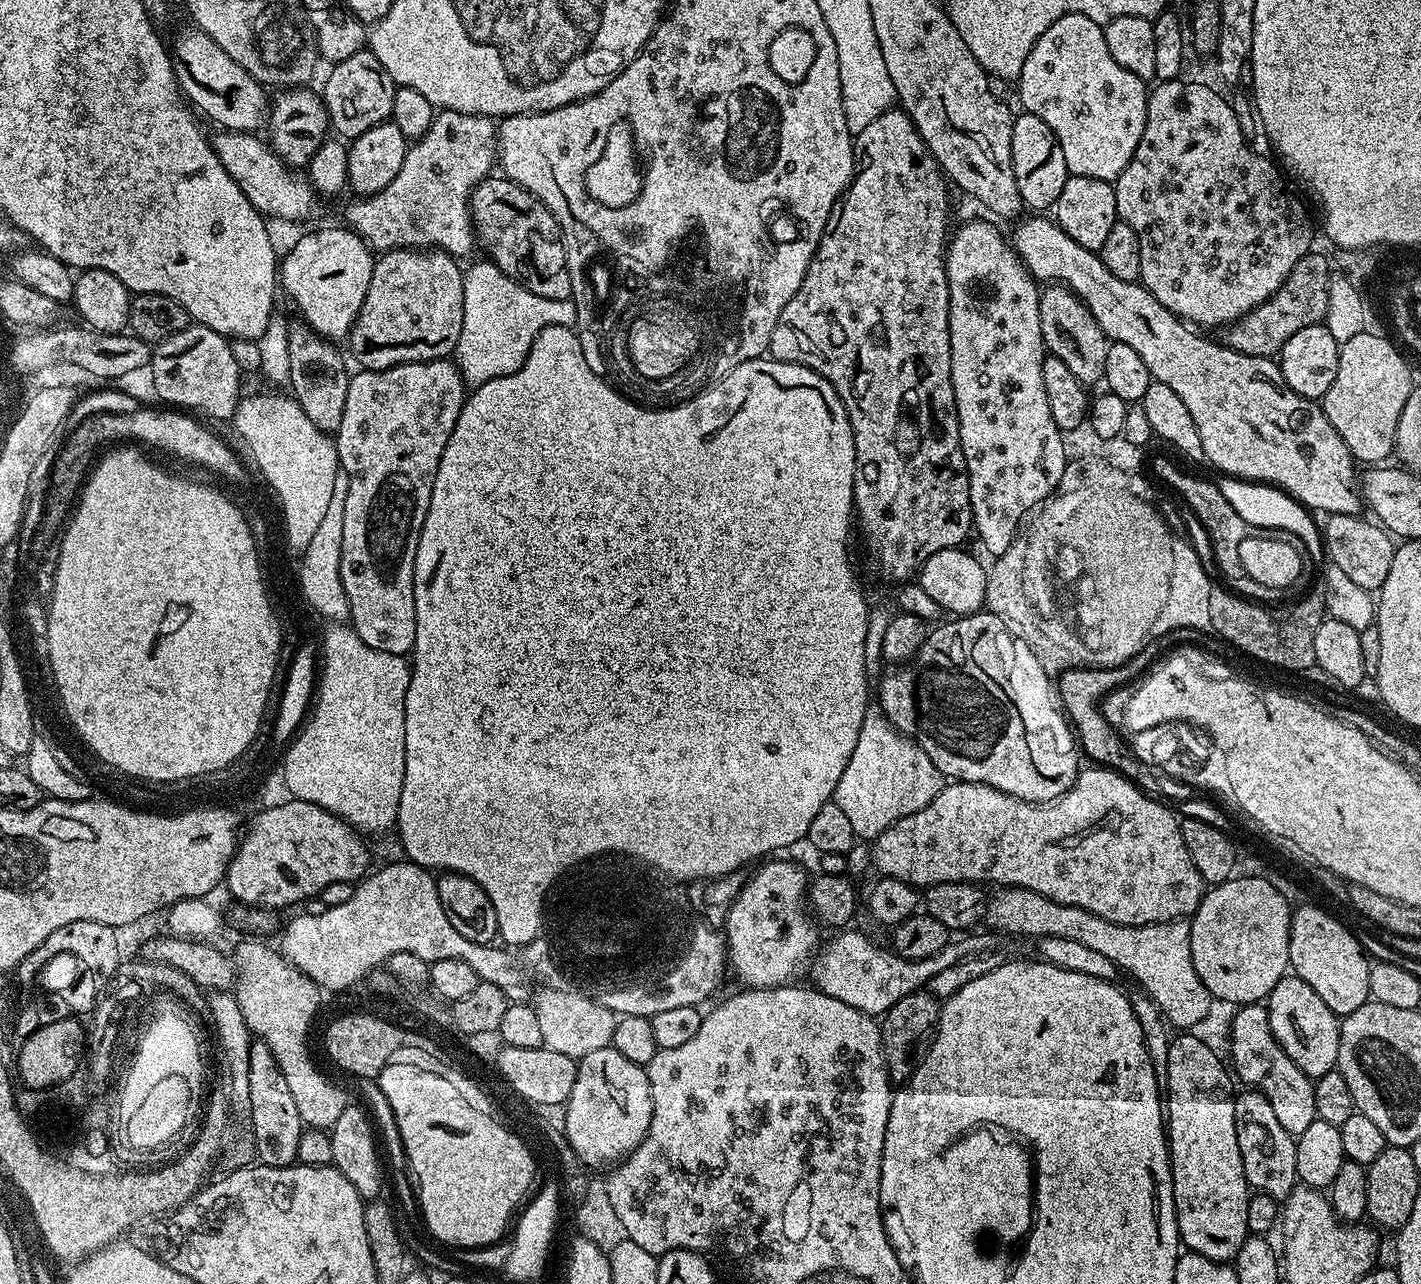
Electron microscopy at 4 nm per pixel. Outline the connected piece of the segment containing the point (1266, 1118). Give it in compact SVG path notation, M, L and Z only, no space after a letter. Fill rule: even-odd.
M1244 1090L1236 1096L1234 1122L1238 1134L1238 1150L1242 1154L1242 1170L1248 1179L1249 1189L1270 1194L1277 1202L1288 1199L1292 1189L1297 1187L1296 1179L1296 1141L1278 1122L1274 1106L1262 1093L1255 1090Z

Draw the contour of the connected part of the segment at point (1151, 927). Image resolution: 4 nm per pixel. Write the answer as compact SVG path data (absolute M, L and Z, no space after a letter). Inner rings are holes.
M1005 887L995 897L994 895L989 899L988 910L986 913L986 924L989 929L995 930L997 933L1005 934L1004 932L1013 932L1016 936L1032 936L1031 938L1039 938L1041 936L1049 936L1050 938L1070 938L1070 942L1082 942L1087 947L1092 948L1098 953L1101 953L1105 958L1110 958L1110 962L1114 962L1117 969L1121 973L1129 972L1134 979L1137 980L1139 987L1143 989L1147 995L1151 996L1154 1003L1158 1005L1160 1011L1164 1013L1164 1019L1168 1021L1169 1025L1176 1030L1192 1030L1195 1024L1200 1024L1208 1016L1208 1011L1214 1007L1212 995L1206 990L1206 986L1202 986L1202 978L1198 978L1198 970L1194 970L1194 958L1190 958L1190 923L1187 919L1171 920L1168 924L1147 924L1146 926L1122 926L1114 922L1106 922L1106 918L1098 918L1098 914L1090 914L1081 908L1068 908L1065 904L1054 902L1050 898L1046 898L1042 894L1038 894L1029 888L1010 888Z

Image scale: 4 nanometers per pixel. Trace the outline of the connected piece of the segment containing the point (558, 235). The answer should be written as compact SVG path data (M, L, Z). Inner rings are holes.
M485 178L472 192L472 226L479 247L488 251L487 259L511 280L519 280L538 298L567 300L571 294L567 254L560 224L534 194L512 180Z

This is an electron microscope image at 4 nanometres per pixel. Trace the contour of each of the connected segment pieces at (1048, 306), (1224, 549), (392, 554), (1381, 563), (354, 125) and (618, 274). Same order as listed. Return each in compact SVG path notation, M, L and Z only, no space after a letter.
M1052 282L1047 285L1040 293L1040 321L1042 322L1042 338L1044 347L1051 355L1062 358L1066 366L1070 369L1070 374L1078 378L1081 384L1091 386L1092 383L1103 381L1104 371L1106 370L1106 350L1110 343L1108 335L1098 326L1094 314L1084 303L1068 289L1063 283Z
M1164 456L1158 457L1153 462L1152 472L1158 479L1165 480L1169 484L1167 487L1184 504L1188 503L1188 508L1196 515L1197 522L1208 531L1208 540L1212 543L1212 556L1216 559L1217 570L1228 580L1243 581L1245 574L1242 570L1242 561L1238 558L1238 546L1242 546L1242 542L1246 542L1246 538L1254 535L1254 529L1242 520L1234 507L1230 506L1230 502L1223 497L1218 483L1203 480L1200 476L1191 476L1190 473L1183 472L1174 461L1167 460Z
M451 359L426 360L413 364L399 364L393 368L365 368L357 371L348 381L346 390L346 406L342 410L340 428L334 434L336 453L340 466L349 475L349 489L346 495L345 513L343 515L341 584L345 587L346 598L349 599L350 627L366 642L366 646L374 646L374 650L382 650L386 654L407 657L414 646L416 637L416 611L414 610L414 558L418 550L418 538L422 534L422 522L426 522L426 514L430 506L430 494L434 486L434 478L438 470L438 462L442 458L442 450L446 450L446 442L454 430L454 422L458 422L458 414L466 399L466 385Z
M1330 514L1322 526L1323 545L1330 562L1344 571L1351 581L1363 589L1376 592L1390 574L1396 544L1393 537L1375 521L1364 519L1361 515Z
M361 50L350 58L335 61L331 68L332 73L324 84L322 99L331 131L337 137L351 142L391 117L398 85L370 50Z
M695 228L685 234L684 239L674 246L671 254L658 266L638 266L634 268L630 258L622 255L614 255L610 258L610 267L615 276L615 287L613 287L611 296L606 301L608 309L605 312L603 309L602 312L602 324L604 320L604 348L608 351L608 368L612 371L613 377L611 376L611 379L633 401L639 402L641 405L675 406L682 404L685 400L691 400L692 397L700 395L705 388L717 384L723 376L730 374L730 370L734 370L745 361L743 357L740 357L740 347L743 344L744 319L748 318L747 302L750 294L747 289L747 281L745 277L741 277L741 280L736 280L735 277L728 276L722 270L715 269L715 265L712 265L711 261L712 248L713 246L709 244L707 232L703 232L700 228Z

